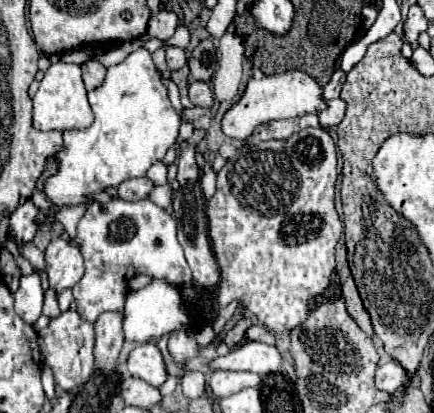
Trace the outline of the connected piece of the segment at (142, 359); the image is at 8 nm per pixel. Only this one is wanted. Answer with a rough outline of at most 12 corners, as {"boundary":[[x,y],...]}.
{"boundary":[[142,343],[128,355],[128,371],[154,387],[168,377],[162,353]]}

